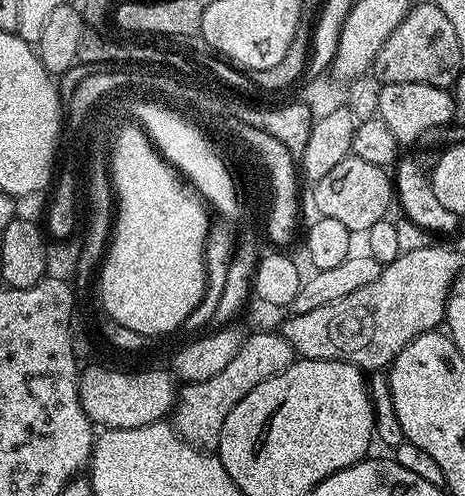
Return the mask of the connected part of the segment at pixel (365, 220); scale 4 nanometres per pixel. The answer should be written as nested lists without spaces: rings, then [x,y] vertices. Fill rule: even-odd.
[[[349,154],[345,160],[338,162],[326,178],[315,181],[312,200],[316,203],[317,213],[326,218],[335,218],[353,234],[367,233],[374,222],[389,215],[388,207],[394,204],[394,180],[385,169],[362,162],[362,158]]]

